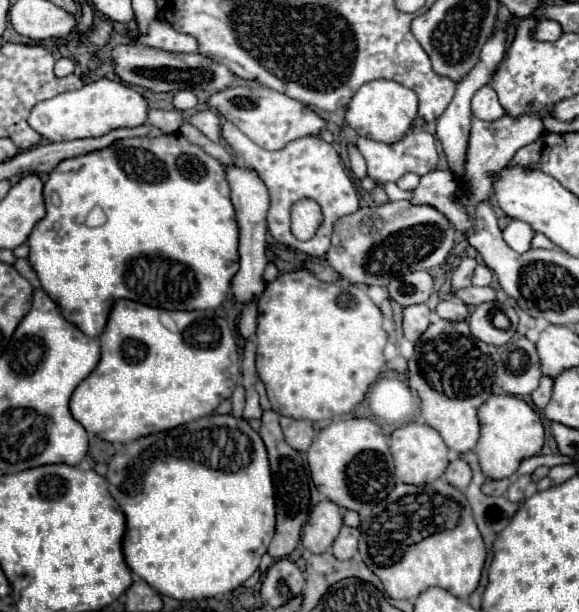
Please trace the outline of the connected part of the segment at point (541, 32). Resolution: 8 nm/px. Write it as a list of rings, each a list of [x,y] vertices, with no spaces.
[[[540,21],[532,29],[532,39],[536,41],[556,41],[562,35],[562,27],[556,21]]]

